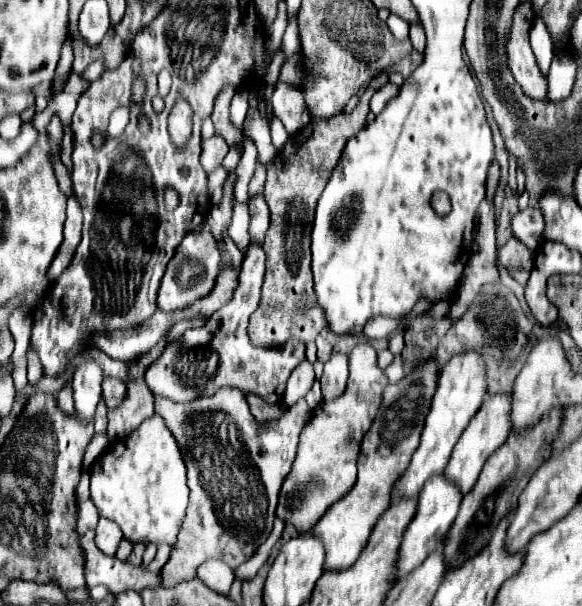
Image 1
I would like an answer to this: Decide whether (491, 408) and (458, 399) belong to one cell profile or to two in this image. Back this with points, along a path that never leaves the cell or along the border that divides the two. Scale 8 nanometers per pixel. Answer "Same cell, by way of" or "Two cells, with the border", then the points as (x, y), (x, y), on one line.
Two cells, with the border (444, 473), (455, 444), (457, 444), (461, 434), (469, 425), (471, 418), (479, 411), (486, 395)

